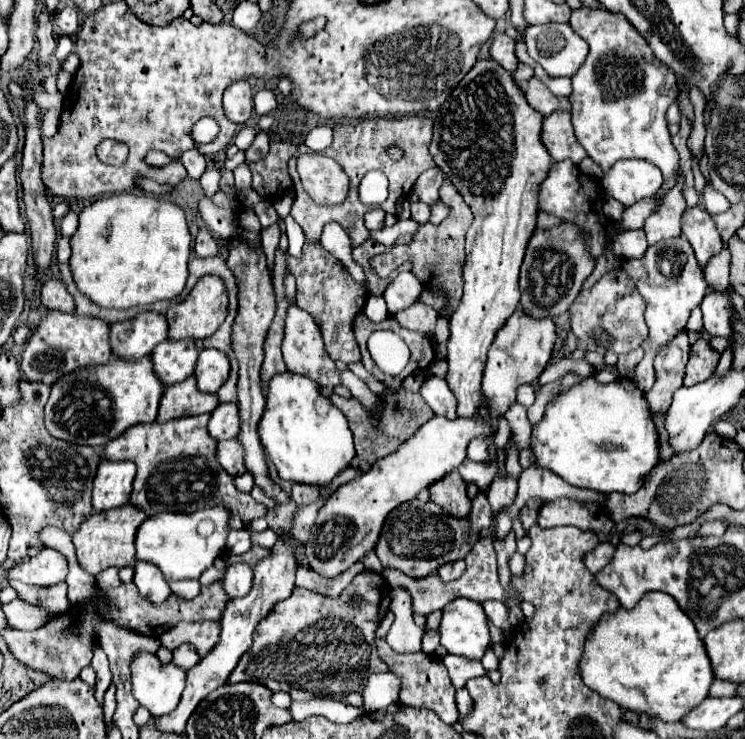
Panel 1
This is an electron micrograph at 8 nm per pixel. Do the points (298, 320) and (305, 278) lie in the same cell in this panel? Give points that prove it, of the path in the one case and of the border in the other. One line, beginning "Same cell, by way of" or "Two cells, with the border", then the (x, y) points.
Two cells, with the border (288, 275), (295, 279), (296, 305), (300, 309), (307, 311), (315, 319), (320, 328), (326, 351), (335, 361)

